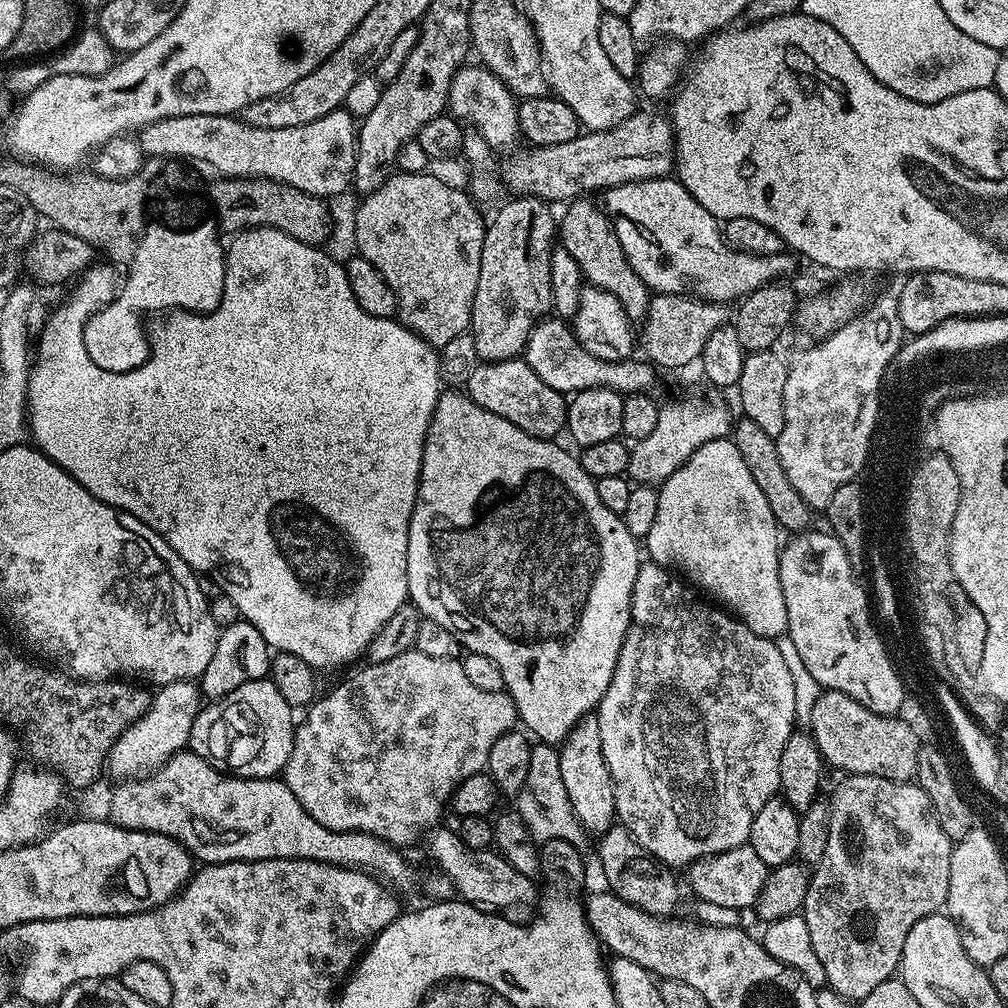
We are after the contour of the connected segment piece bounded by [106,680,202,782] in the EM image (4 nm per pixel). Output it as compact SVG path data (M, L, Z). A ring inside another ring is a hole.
M183 680L157 687L155 692L149 699L148 708L142 714L142 718L135 720L112 743L106 761L106 772L107 775L113 776L113 781L123 782L149 776L174 754L188 748L190 730L194 726L196 715L200 713L202 707L199 687L193 681Z

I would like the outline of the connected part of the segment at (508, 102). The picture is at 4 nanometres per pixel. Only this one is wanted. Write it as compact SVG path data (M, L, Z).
M476 62L461 66L449 84L447 111L469 129L475 129L493 150L508 148L518 140L520 127L516 113L517 103L517 97L512 95L512 91L497 76Z

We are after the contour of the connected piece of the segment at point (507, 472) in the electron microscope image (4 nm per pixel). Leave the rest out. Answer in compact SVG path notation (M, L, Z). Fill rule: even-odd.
M441 391L435 406L432 421L427 429L428 437L424 443L422 466L420 467L420 485L416 495L416 505L410 518L410 530L408 531L408 600L415 604L423 619L438 622L438 626L450 630L450 634L454 634L454 638L459 640L461 649L490 658L490 662L494 662L494 666L498 666L498 670L502 672L504 691L508 693L509 698L514 702L519 723L521 725L524 723L537 736L535 737L537 741L551 746L559 745L567 738L568 732L573 726L599 705L601 698L606 694L606 686L610 686L610 678L614 678L614 666L618 662L618 654L622 650L622 642L626 638L630 626L630 606L634 594L634 578L638 578L638 570L642 563L641 545L640 548L636 545L639 544L638 537L627 529L624 517L614 514L614 510L610 510L603 504L602 498L598 498L596 481L593 480L590 474L586 474L586 470L582 470L579 459L575 455L571 456L568 452L560 452L559 446L556 445L558 443L552 440L544 440L541 436L531 436L522 430L518 430L518 426L514 426L514 422L506 422L506 418L498 418L498 414L490 414L490 410L482 410L482 406L478 406L463 391Z

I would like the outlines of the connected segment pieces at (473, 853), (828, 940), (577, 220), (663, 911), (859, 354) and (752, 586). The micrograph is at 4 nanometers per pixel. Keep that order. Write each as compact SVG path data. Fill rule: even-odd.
M445 826L429 828L423 837L422 845L428 851L435 867L454 886L456 896L466 904L472 904L478 910L489 912L509 920L515 924L527 924L538 911L538 892L536 896L536 880L531 876L519 873L496 850L483 848L474 850L462 842L459 831L452 832Z
M851 774L845 775L843 779L844 781L833 790L832 802L830 801L827 805L828 837L825 853L822 854L821 860L815 864L814 871L811 873L802 915L806 922L806 930L810 930L810 942L814 946L814 954L818 954L818 959L822 961L822 966L826 969L827 987L843 1000L859 1002L865 1000L870 990L874 990L874 986L882 986L882 982L893 979L897 975L902 958L902 946L906 946L906 934L910 934L910 926L914 926L914 922L930 914L941 911L947 905L950 890L950 858L954 841L946 834L946 830L942 830L930 798L926 798L926 790L922 790L919 784L907 780Z
M577 198L567 205L568 213L558 220L558 244L565 248L580 267L581 277L591 286L606 290L618 298L619 304L633 322L643 321L648 315L651 300L650 289L628 265L622 242L614 234L612 221L592 198ZM597 208L597 209L596 209Z
M616 822L611 828L604 831L598 838L600 844L596 848L596 856L600 859L600 868L604 871L604 880L607 891L613 892L618 898L622 898L622 902L626 902L630 906L634 906L638 910L642 910L651 916L671 917L672 912L676 908L676 903L680 900L680 884L676 881L677 873L673 871L667 864L661 864L660 861L650 855L636 839L629 834L624 825Z
M880 296L869 303L858 315L850 318L838 330L817 339L813 348L791 357L786 374L785 425L782 434L775 437L778 458L782 458L782 470L790 478L794 490L813 510L827 509L833 489L840 481L856 472L864 459L865 444L872 428L873 412L876 411L876 384L881 380L889 362L898 354L906 340L902 322L898 318L896 296Z
M725 438L698 446L688 461L659 485L657 513L646 535L646 556L651 563L661 564L679 574L701 593L709 592L704 594L754 630L754 634L776 640L788 630L786 598L782 598L780 581L780 536L782 532L774 518L774 510L770 510L770 502L766 502L766 494L762 494L758 482L754 482L742 454L738 454L738 446Z

